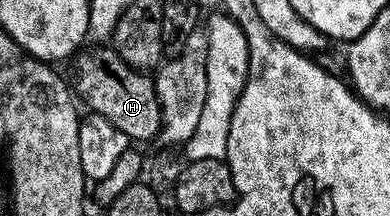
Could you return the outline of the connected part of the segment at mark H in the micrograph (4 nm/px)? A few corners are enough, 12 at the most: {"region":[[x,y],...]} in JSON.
{"region":[[114,48],[76,61],[73,89],[132,142],[163,125],[154,80]]}

